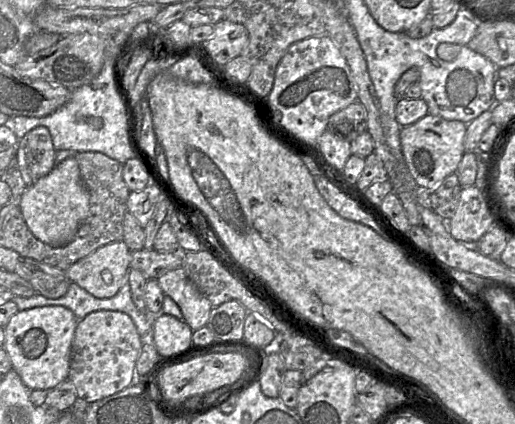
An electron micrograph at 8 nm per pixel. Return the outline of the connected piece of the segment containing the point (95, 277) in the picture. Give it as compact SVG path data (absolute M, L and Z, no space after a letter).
M115 241L100 247L88 256L78 260L66 270L70 282L75 283L96 298L107 299L117 294L123 284L128 281L131 288L132 300L141 312L147 312L145 302L145 286L148 279L141 271L130 268L132 251L126 243Z

